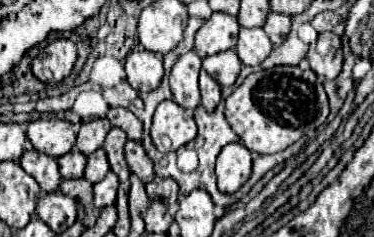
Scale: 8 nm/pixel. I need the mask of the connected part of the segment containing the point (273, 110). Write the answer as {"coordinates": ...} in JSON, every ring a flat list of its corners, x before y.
{"coordinates":[[277,66,249,74,241,86,225,100,225,118,243,140,243,144,257,154,275,154,297,142,301,136,315,138,317,130,329,116,327,94,309,68]]}

